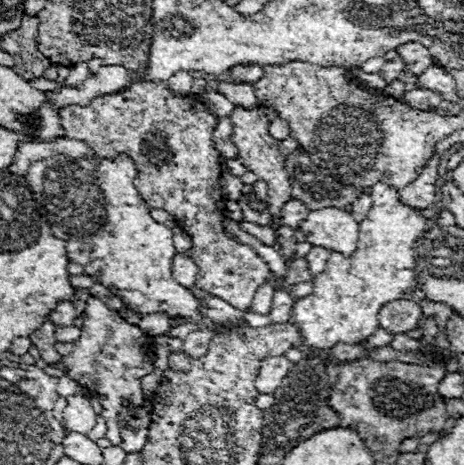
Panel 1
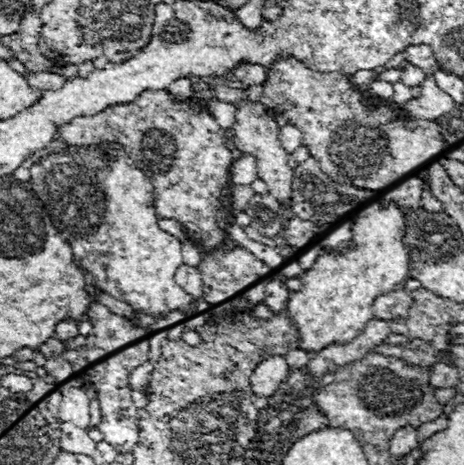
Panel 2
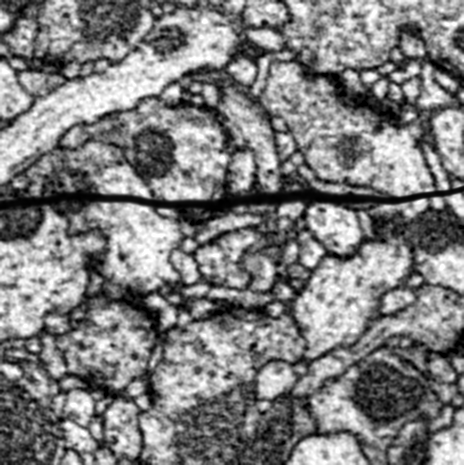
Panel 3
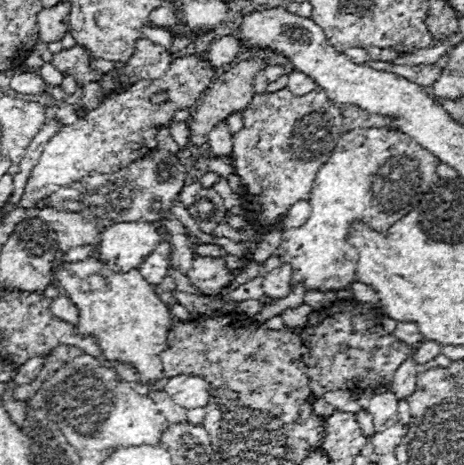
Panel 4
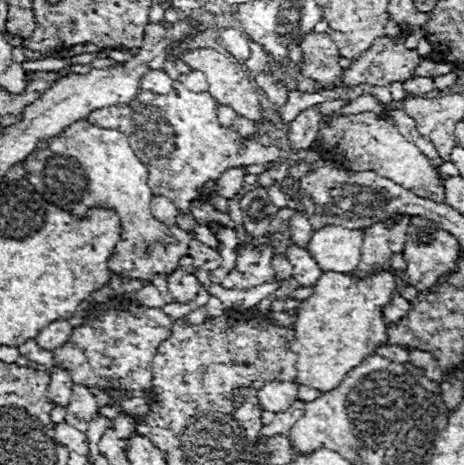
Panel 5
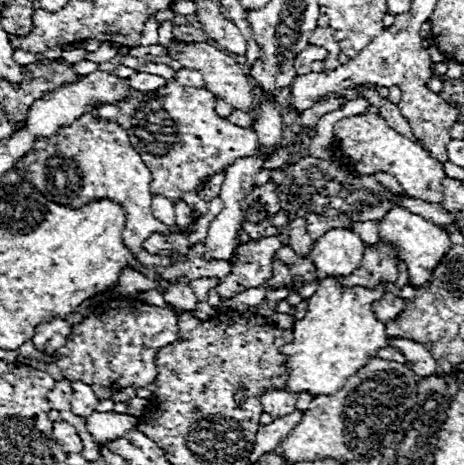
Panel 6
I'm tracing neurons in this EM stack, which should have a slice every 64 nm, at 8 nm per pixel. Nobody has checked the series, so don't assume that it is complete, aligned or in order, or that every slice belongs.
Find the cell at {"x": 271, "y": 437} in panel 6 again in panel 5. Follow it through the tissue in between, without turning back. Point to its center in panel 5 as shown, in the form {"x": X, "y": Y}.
{"x": 283, "y": 423}

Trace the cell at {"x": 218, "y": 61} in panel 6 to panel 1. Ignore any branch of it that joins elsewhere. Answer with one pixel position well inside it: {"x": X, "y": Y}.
{"x": 259, "y": 151}

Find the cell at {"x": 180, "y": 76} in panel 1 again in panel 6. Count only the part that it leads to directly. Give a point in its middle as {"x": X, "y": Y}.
{"x": 140, "y": 81}

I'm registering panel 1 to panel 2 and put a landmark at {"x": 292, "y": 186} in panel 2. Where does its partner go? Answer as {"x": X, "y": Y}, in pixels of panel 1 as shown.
{"x": 284, "y": 175}

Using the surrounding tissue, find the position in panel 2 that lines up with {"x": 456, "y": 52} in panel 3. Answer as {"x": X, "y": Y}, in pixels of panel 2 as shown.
{"x": 461, "y": 52}

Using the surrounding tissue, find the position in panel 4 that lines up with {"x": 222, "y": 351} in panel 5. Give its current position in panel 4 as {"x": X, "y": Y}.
{"x": 241, "y": 351}

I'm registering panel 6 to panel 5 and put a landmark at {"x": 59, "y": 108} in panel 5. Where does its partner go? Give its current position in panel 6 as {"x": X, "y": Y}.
{"x": 59, "y": 108}

